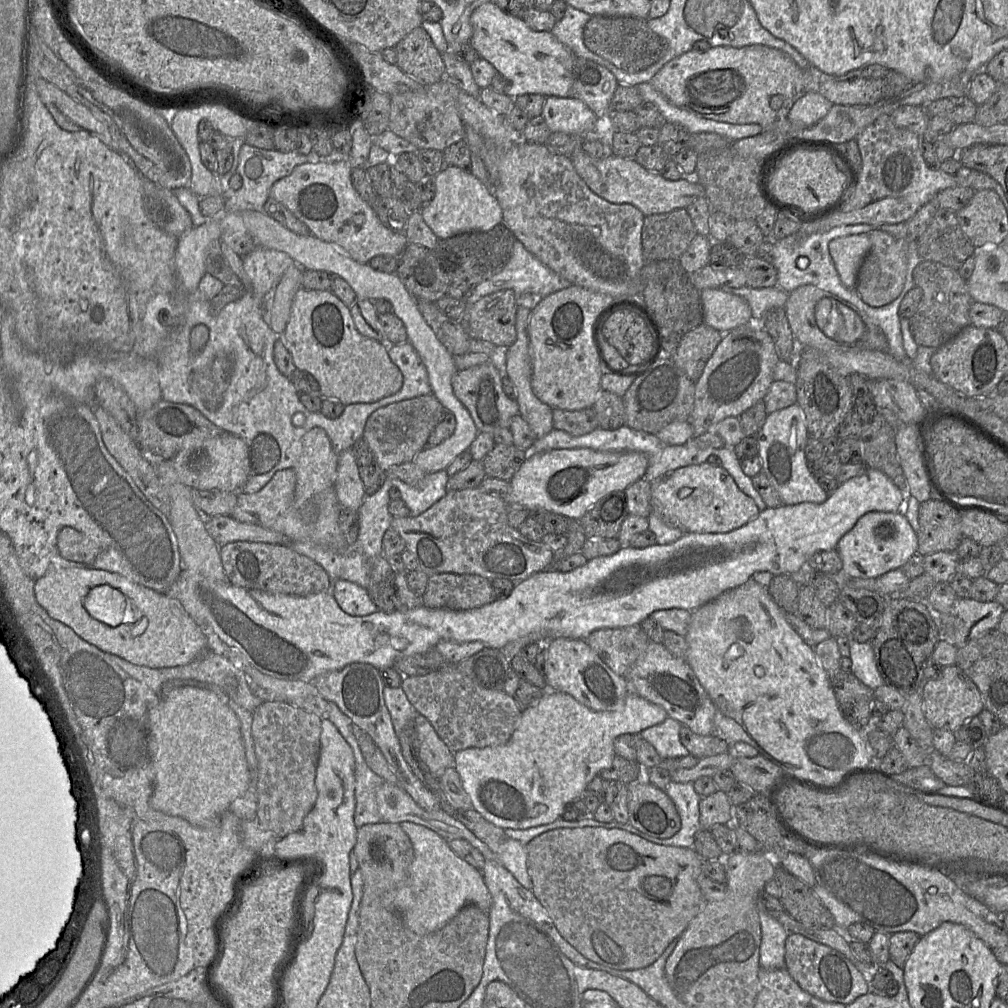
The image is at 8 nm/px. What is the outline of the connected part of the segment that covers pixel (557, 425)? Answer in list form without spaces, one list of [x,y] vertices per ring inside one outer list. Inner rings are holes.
[[[592,407],[582,410],[552,410],[553,428],[564,431],[571,436],[583,436],[599,427]]]

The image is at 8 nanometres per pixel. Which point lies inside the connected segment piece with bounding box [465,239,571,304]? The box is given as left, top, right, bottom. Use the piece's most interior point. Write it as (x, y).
(524, 274)

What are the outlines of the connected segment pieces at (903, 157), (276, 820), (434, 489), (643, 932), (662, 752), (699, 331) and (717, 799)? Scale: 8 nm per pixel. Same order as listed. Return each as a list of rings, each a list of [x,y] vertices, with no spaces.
[[[880,115],[872,124],[866,127],[856,138],[858,149],[861,154],[861,158],[860,158],[859,165],[857,167],[855,177],[854,177],[854,182],[852,186],[850,187],[844,201],[837,208],[835,208],[834,210],[832,210],[831,212],[823,216],[801,222],[799,234],[801,236],[808,236],[812,233],[828,231],[834,227],[843,226],[843,225],[868,224],[868,225],[873,225],[873,226],[880,226],[883,224],[899,224],[899,223],[907,222],[911,217],[915,215],[915,213],[923,205],[929,203],[930,201],[933,201],[933,199],[939,192],[947,188],[968,187],[967,186],[967,171],[976,171],[976,170],[964,169],[962,167],[961,170],[956,174],[947,174],[947,173],[940,171],[939,169],[934,169],[930,167],[925,162],[921,154],[920,140],[921,138],[917,134],[911,131],[908,131],[906,129],[902,129],[902,128],[895,126],[889,115]]]
[[[264,701],[253,712],[252,737],[258,761],[257,818],[264,830],[273,832],[279,839],[301,830],[304,818],[317,800],[315,777],[321,749],[321,723],[316,714],[282,701]]]
[[[441,470],[427,474],[416,486],[389,476],[386,476],[385,481],[391,481],[400,492],[401,500],[410,510],[410,517],[417,517],[446,495],[448,479],[446,470]]]
[[[581,827],[546,831],[534,837],[525,848],[527,871],[532,882],[531,891],[546,909],[560,935],[585,958],[611,969],[634,970],[653,964],[674,939],[679,939],[690,922],[703,909],[705,902],[708,902],[705,901],[697,882],[702,874],[702,858],[693,847],[659,845],[617,828]]]
[[[667,717],[662,723],[644,729],[640,735],[655,748],[662,759],[685,757],[690,753],[680,741],[681,726],[679,721]]]
[[[701,324],[683,334],[678,348],[669,356],[689,379],[696,383],[722,338],[721,332]]]
[[[723,791],[702,797],[699,803],[701,829],[710,830],[714,825],[733,824],[734,807]]]

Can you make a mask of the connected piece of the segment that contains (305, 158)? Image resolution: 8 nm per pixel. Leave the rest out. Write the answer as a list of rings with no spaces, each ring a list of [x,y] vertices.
[[[245,143],[240,149],[239,165],[237,168],[237,173],[243,180],[242,187],[238,190],[230,188],[221,194],[224,198],[224,212],[235,213],[245,210],[263,211],[273,184],[281,178],[290,175],[296,166],[304,163],[335,163],[340,161],[349,161],[349,154],[343,154],[334,149],[327,156],[320,156],[315,151],[304,155],[296,150],[290,152],[281,152],[277,149],[265,150]]]

